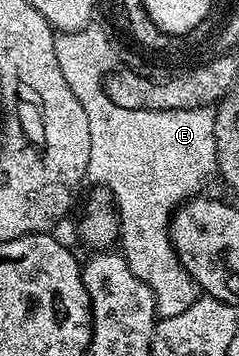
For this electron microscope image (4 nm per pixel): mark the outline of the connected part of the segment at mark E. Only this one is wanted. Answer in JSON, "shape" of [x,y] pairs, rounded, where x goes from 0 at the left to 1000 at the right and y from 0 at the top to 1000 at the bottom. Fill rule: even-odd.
{"shape":[[[448,267],[439,278],[347,278],[343,306],[360,306],[360,340],[377,340],[377,463],[364,500],[402,511],[397,522],[444,531],[502,610],[494,694],[544,744],[561,778],[590,784],[653,837],[653,879],[669,896],[745,890],[774,868],[795,868],[828,837],[828,809],[745,733],[703,635],[720,626],[720,598],[757,570],[833,551],[883,492],[908,489],[904,410],[895,407],[900,309],[883,298],[741,312],[582,312],[510,306],[477,295]]]}

